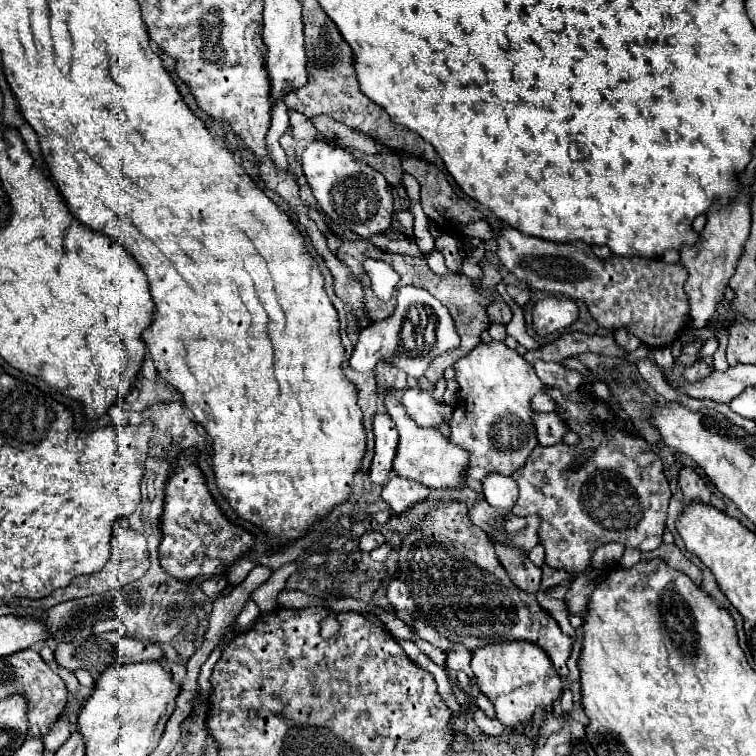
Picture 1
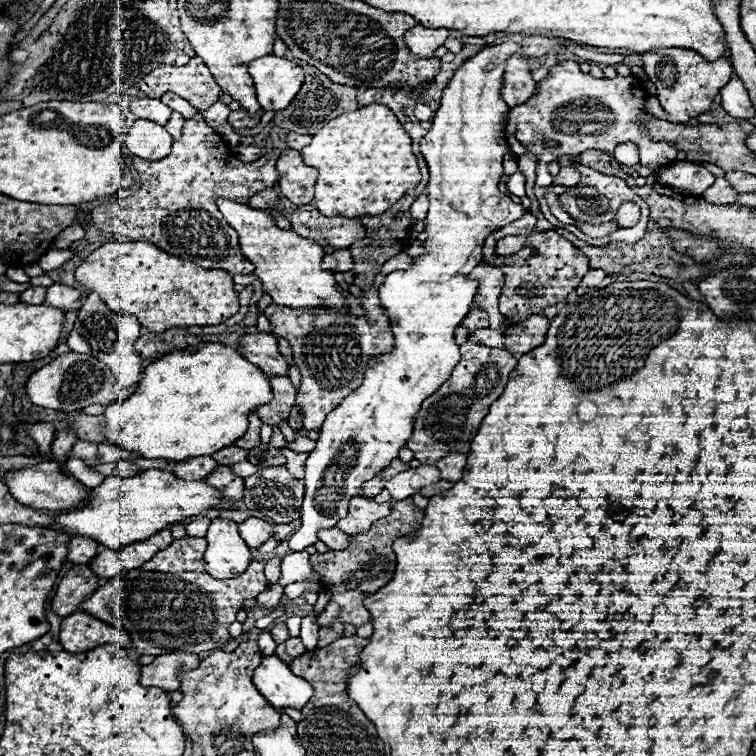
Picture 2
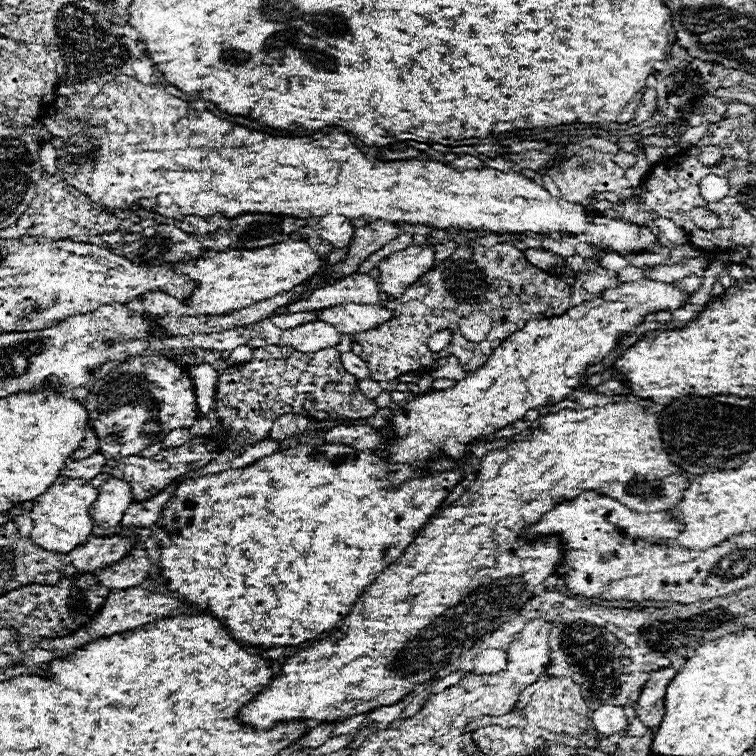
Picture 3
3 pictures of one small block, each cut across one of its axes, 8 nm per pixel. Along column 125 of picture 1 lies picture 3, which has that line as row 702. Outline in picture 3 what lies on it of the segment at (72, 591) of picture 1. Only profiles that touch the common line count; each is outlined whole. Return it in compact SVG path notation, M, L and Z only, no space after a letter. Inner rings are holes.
M540 676L528 690L526 704L522 704L522 714L526 722L540 726L554 734L568 734L568 736L582 736L590 726L590 710L582 698L580 686L572 678L554 678L554 676Z

